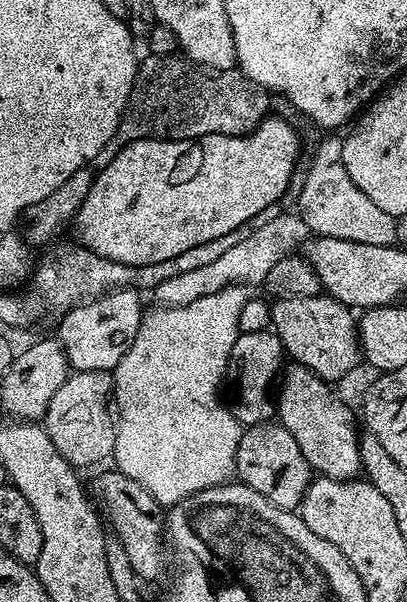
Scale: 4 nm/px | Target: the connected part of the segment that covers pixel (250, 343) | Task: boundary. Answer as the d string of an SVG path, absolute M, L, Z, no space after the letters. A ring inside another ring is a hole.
M270 329L240 333L239 339L233 344L225 375L225 394L229 399L229 409L240 426L246 428L272 421L273 394L267 389L270 388L271 381L273 386L284 362L285 351L281 340Z

